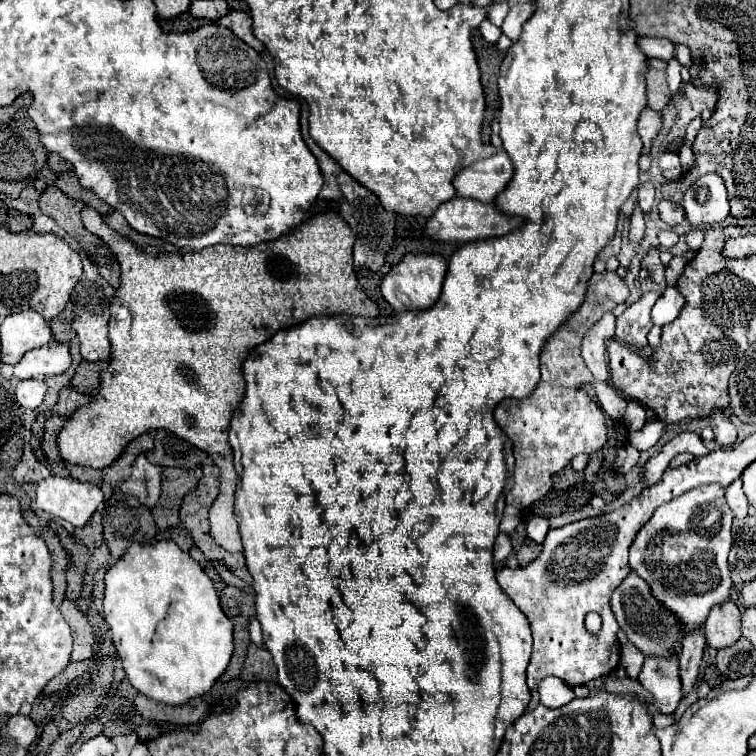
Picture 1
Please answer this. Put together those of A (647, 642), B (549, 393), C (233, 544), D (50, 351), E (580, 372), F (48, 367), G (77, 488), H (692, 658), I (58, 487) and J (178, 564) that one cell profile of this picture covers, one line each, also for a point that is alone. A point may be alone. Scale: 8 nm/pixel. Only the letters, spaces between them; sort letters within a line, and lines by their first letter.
A
B E
C
D F
G I
H
J

